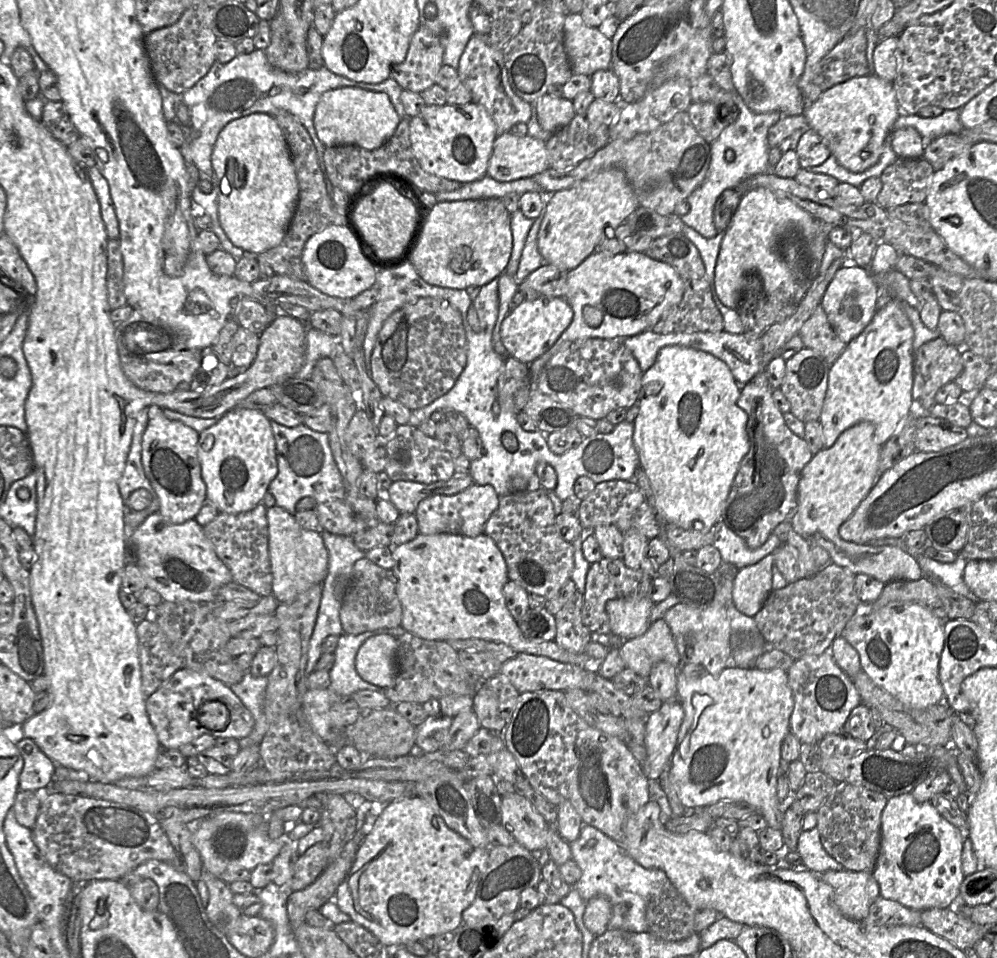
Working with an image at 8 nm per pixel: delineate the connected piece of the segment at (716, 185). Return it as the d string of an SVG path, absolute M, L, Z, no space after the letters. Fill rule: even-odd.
M735 89L732 92L734 102L738 108L738 116L710 144L711 161L706 178L687 197L686 200L690 209L687 214L680 216L685 225L693 228L705 238L713 238L719 233L714 225L713 210L722 192L727 189L740 191L740 188L751 176L770 170L768 163L770 149L779 147L782 141L795 130L801 129L806 132L810 129L803 115L784 116L777 111L762 114L754 113L746 106ZM728 149L734 151L735 158L733 161L727 161L725 158L725 152Z

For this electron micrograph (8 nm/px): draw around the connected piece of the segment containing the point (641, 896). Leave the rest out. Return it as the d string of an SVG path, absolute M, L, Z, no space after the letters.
M584 824L578 838L570 843L571 859L581 870L581 877L572 886L576 888L584 901L595 896L605 896L612 905L612 916L608 923L608 929L621 929L629 933L641 933L648 931L646 921L646 908L649 901L657 896L664 885L670 881L664 871L660 869L646 869L631 858L622 847L612 838L597 828Z

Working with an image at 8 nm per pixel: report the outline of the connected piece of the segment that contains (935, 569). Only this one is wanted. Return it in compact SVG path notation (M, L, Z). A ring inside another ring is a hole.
M958 553L957 558L952 563L941 563L933 559L927 558L923 554L913 555L921 570L923 576L931 580L938 580L950 587L954 592L978 603L981 601L965 584L964 582L964 569L968 560L962 553Z

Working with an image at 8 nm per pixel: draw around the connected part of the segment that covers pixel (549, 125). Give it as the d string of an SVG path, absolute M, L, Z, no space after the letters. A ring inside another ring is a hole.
M543 95L536 100L534 106L539 125L550 133L567 126L576 115L572 100L562 97Z

